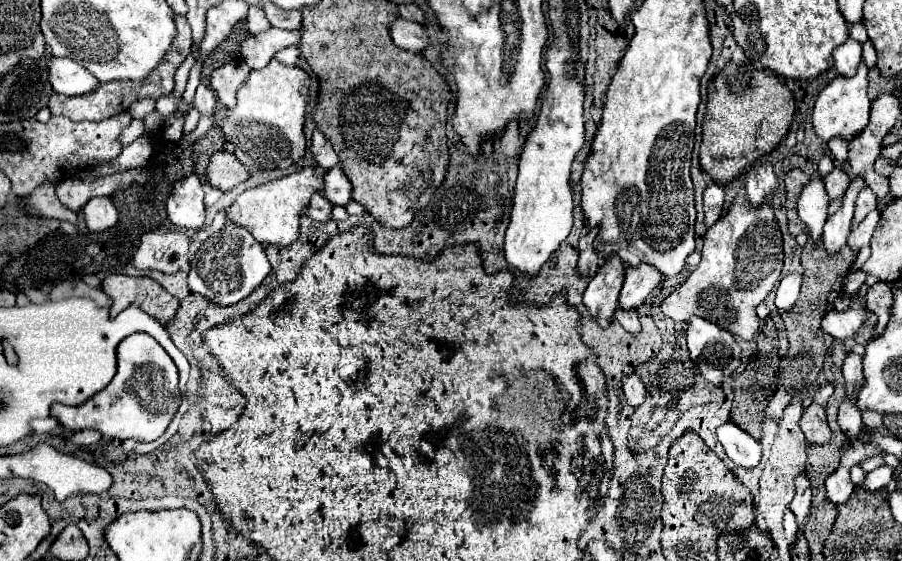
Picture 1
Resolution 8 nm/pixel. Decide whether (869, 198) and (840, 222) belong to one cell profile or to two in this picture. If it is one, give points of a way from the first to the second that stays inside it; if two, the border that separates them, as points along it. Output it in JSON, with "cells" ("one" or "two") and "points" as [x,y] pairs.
{"cells":"two","points":[[852,230],[851,221],[854,217],[855,201],[857,200],[857,195],[859,195],[859,193],[863,189],[868,188]]}

